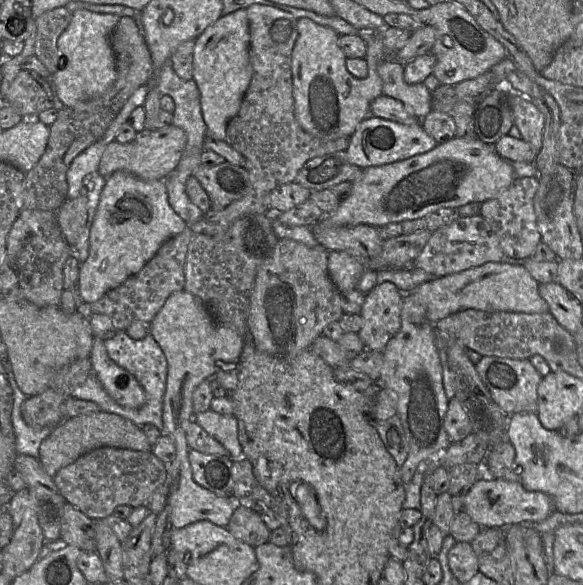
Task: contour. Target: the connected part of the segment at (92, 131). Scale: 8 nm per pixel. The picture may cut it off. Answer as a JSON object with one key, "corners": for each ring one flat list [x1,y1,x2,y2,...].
{"corners":[[120,17,110,37,115,55,117,78,102,95,58,111,55,122,49,126,46,149,37,164,24,177,22,209,56,212,68,198,66,173,76,156,99,141,115,120,129,97,140,87,152,85,154,67,144,36,133,18]]}

